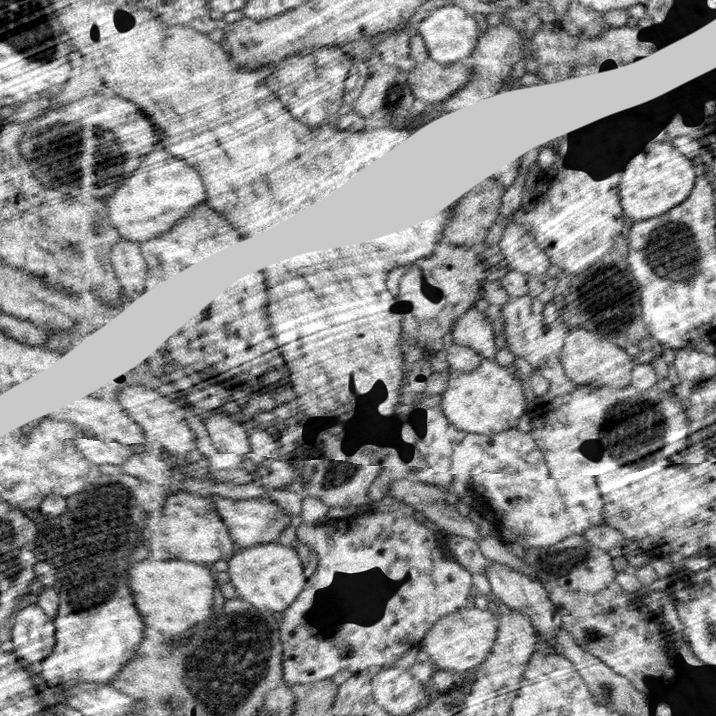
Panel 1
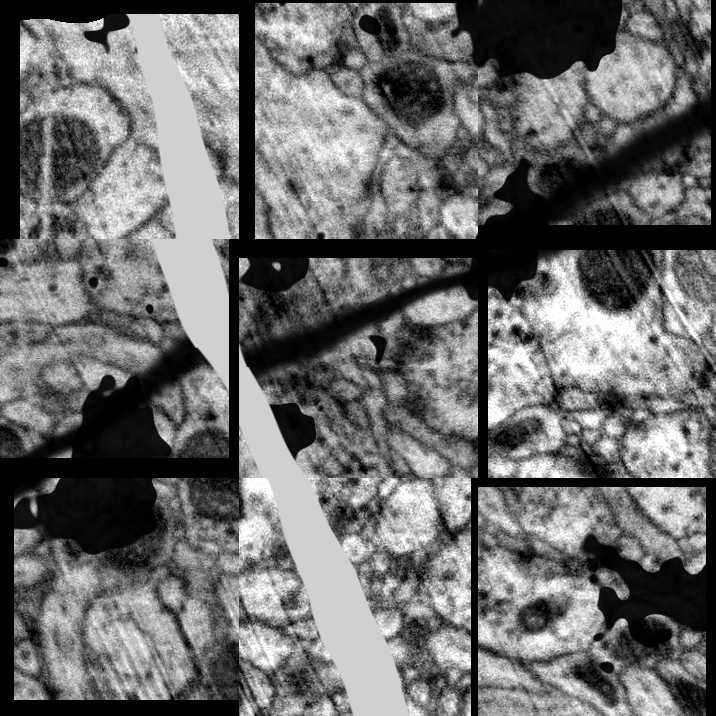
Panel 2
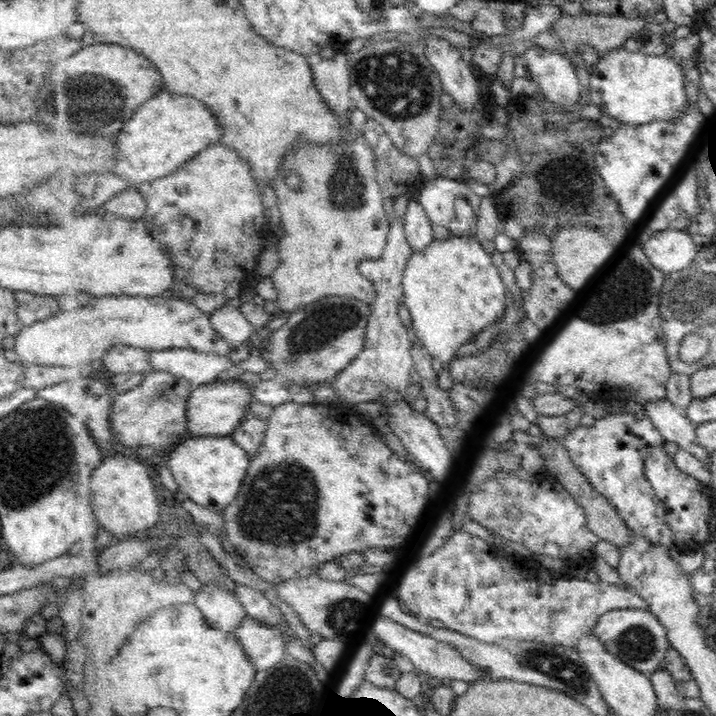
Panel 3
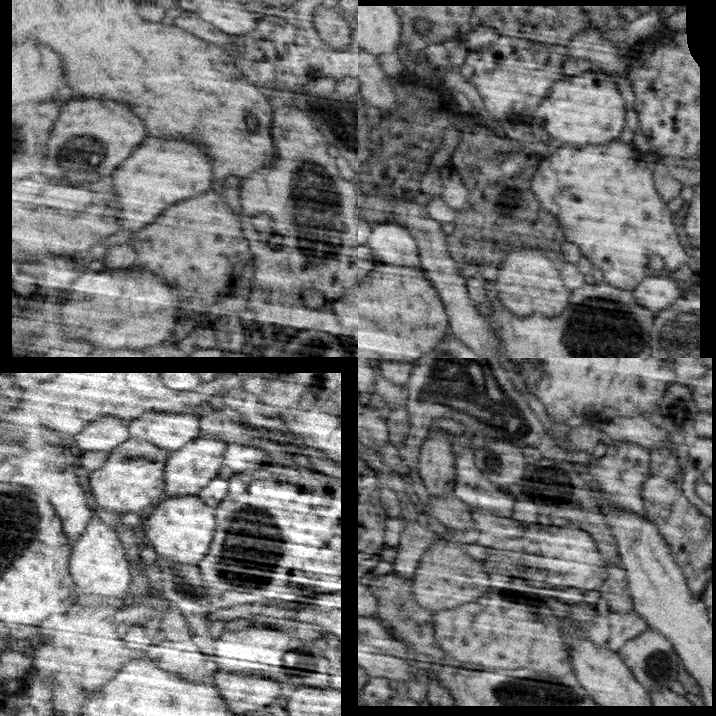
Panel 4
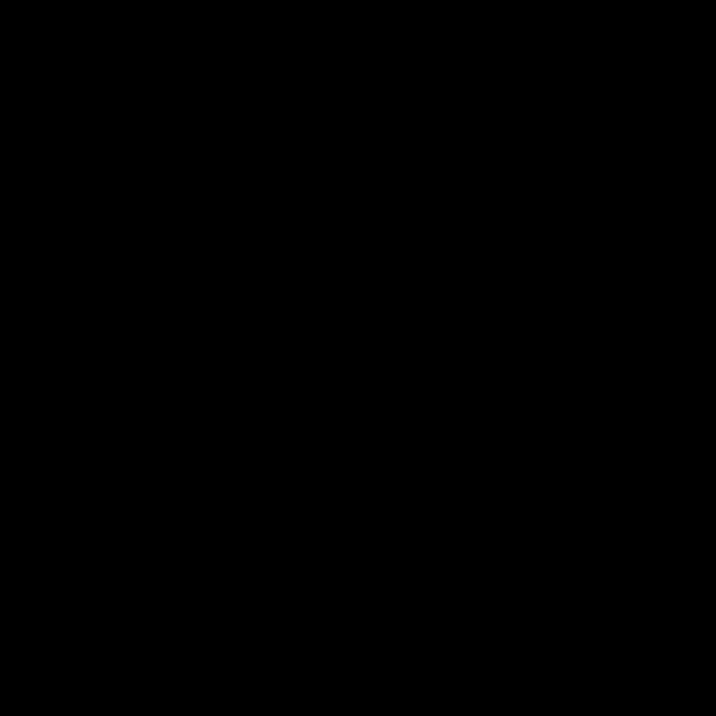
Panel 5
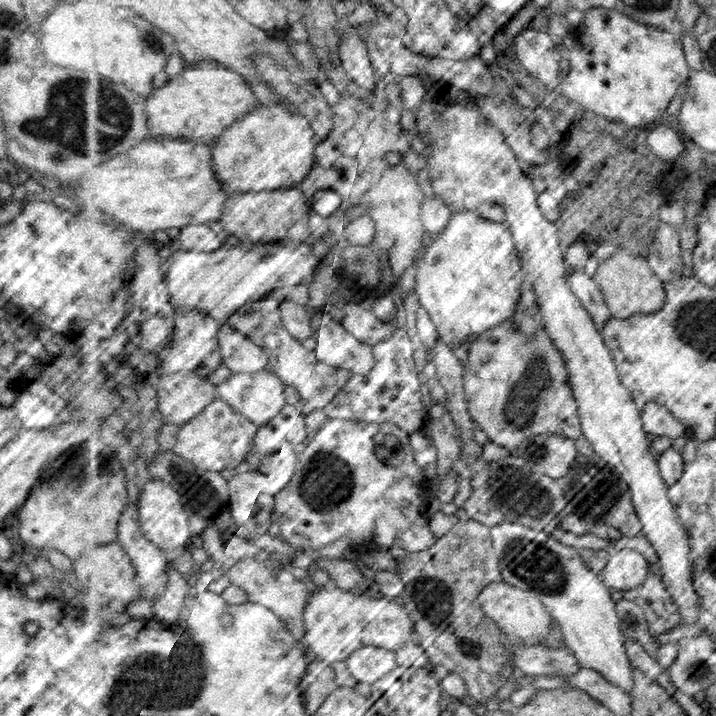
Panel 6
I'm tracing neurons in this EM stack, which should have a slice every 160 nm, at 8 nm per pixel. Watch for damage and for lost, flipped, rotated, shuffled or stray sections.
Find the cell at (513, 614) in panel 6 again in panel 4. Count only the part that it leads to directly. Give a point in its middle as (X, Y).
(448, 576)

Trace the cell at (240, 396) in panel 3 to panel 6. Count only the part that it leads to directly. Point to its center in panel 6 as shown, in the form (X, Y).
(314, 387)

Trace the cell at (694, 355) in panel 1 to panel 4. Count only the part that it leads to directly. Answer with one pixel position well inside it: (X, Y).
(656, 294)

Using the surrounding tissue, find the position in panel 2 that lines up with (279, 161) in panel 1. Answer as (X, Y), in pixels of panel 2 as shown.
(273, 116)

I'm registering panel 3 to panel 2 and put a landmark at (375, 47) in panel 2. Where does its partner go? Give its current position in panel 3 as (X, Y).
(364, 38)

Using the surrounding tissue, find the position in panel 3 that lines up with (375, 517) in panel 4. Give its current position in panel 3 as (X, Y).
(418, 500)

